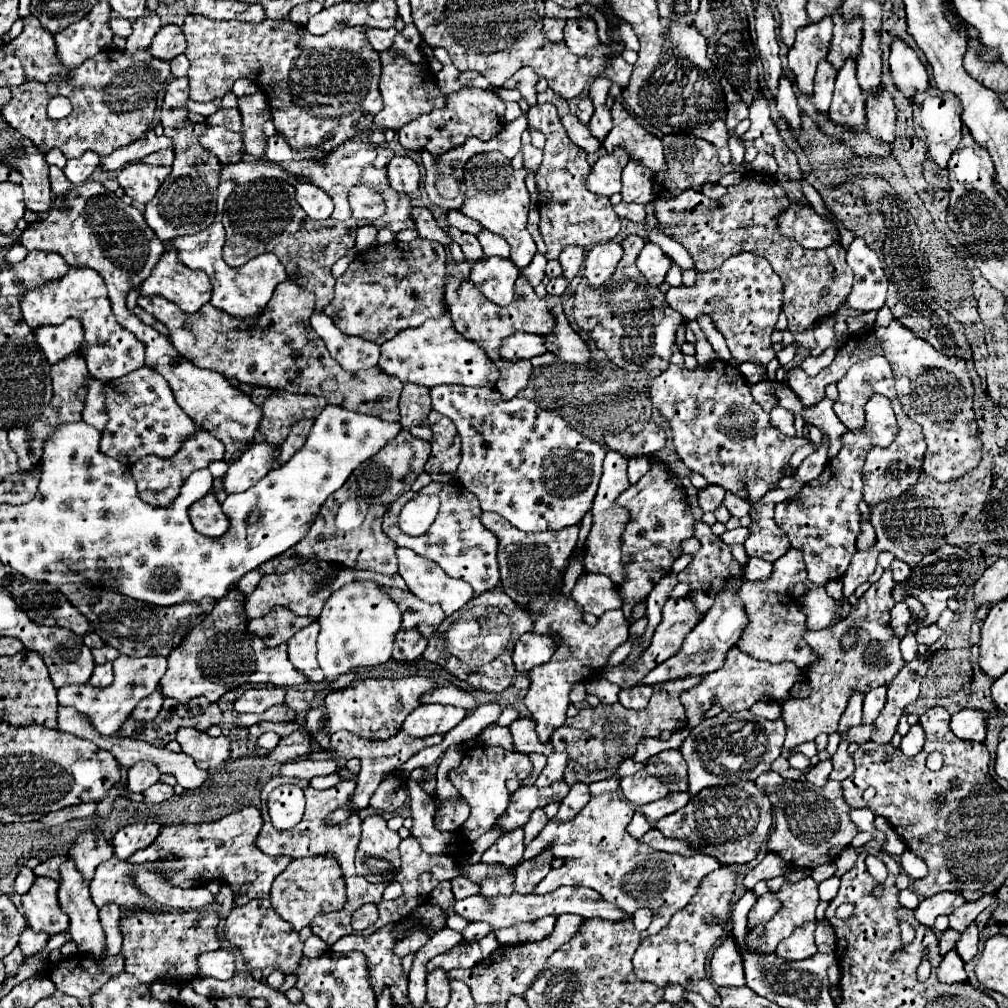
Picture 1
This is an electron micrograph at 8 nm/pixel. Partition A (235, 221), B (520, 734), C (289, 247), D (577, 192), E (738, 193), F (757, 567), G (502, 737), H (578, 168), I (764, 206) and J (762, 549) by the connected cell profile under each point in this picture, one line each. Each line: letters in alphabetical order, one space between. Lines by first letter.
A C
B
D H
E I
F
G
J

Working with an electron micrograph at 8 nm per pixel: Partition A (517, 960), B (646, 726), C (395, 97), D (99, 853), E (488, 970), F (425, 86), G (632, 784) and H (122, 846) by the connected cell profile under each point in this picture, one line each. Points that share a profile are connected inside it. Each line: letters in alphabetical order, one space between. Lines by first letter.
A E
B
C F
D
G
H

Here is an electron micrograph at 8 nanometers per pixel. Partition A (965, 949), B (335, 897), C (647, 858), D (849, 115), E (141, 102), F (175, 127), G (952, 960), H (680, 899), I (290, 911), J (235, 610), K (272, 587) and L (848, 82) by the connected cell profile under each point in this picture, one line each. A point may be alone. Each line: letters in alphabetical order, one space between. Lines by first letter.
A
B I
C H
D L
E
F
G
J
K

